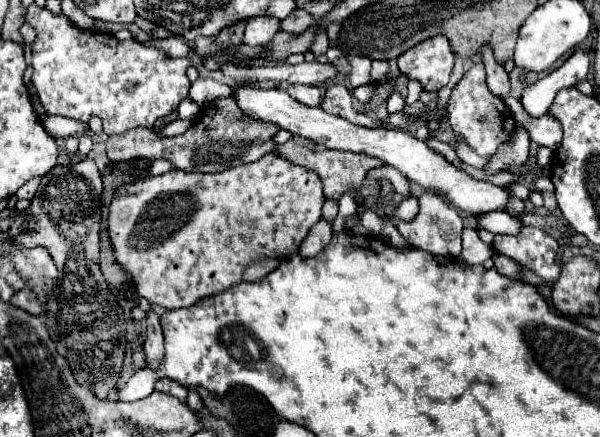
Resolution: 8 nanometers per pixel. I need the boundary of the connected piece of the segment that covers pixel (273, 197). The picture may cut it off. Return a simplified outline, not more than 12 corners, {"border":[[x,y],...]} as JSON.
{"border":[[276,154],[112,198],[136,292],[174,310],[254,282],[322,218]]}

